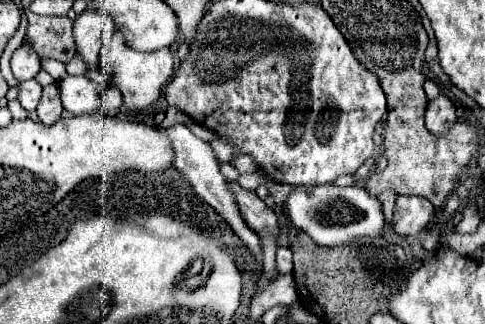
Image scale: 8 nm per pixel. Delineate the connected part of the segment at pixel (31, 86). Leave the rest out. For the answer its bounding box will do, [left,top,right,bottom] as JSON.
[17,79,41,111]

